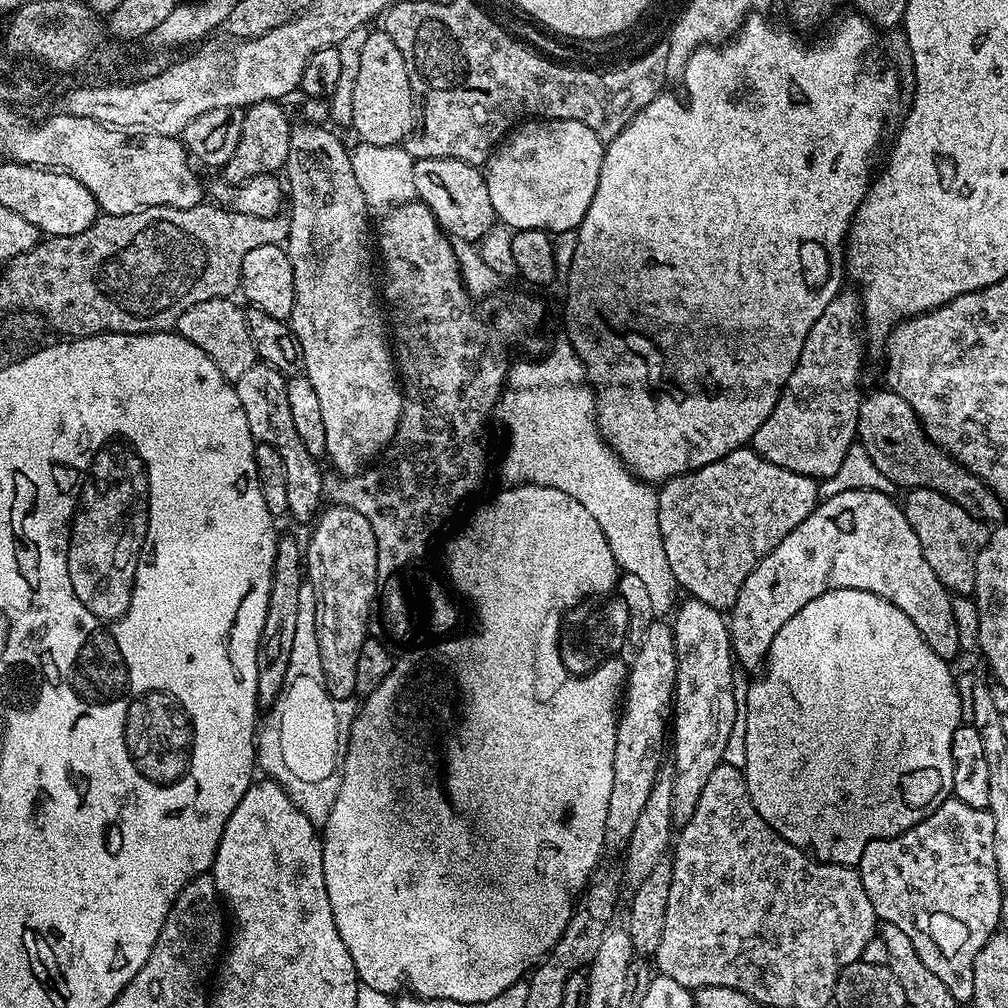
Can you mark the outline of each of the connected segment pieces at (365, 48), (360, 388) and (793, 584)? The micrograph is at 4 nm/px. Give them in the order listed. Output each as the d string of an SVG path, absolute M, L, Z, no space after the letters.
M383 30L369 31L366 42L362 45L362 58L358 61L358 78L354 82L354 114L352 115L351 131L354 130L360 135L359 139L366 144L374 146L390 146L391 144L399 145L400 140L412 128L412 108L414 112L414 97L412 87L410 86L410 74L406 66L406 58L402 58L402 50L398 50L398 46L394 46L394 38L390 38L390 34L386 34Z
M304 124L303 127L293 129L290 140L290 150L287 151L287 162L284 167L284 178L288 193L288 235L284 242L284 249L290 258L291 273L294 274L295 304L289 316L292 333L296 335L296 341L300 347L303 375L307 376L310 386L314 386L314 394L318 394L319 409L322 410L322 427L326 432L324 456L333 464L339 475L349 478L363 473L387 448L388 443L394 438L396 427L400 425L400 414L404 405L404 393L398 383L394 348L390 343L390 332L386 327L386 320L378 315L379 301L374 300L374 288L372 286L372 270L370 268L370 228L368 215L370 210L365 202L365 195L359 189L358 181L354 177L351 153L345 148L341 140L327 128L321 125Z
M846 490L842 494L834 494L834 498L820 500L815 510L766 558L754 566L754 570L742 582L742 590L738 590L738 598L732 603L728 621L728 636L732 639L732 655L735 663L744 668L761 667L762 661L770 650L770 642L774 642L774 634L806 606L814 598L826 594L830 590L866 590L870 594L878 594L886 598L926 638L926 642L934 650L934 654L945 658L961 655L962 649L958 638L958 626L954 626L954 610L952 609L953 597L944 583L936 577L934 570L930 570L930 562L926 562L922 546L918 542L918 534L910 526L903 507L891 500L888 492L875 492L866 490Z

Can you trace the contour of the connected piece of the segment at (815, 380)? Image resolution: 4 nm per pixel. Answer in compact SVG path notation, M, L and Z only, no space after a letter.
M841 290L837 296L822 310L822 318L810 326L810 334L806 334L806 342L802 346L802 354L790 374L784 387L784 393L778 398L770 418L758 426L752 435L750 447L766 462L774 462L774 466L782 466L786 470L794 470L794 474L808 476L817 482L830 478L842 466L842 458L846 458L846 450L857 443L856 427L860 417L860 363L864 360L864 336L862 331L862 301L855 291Z

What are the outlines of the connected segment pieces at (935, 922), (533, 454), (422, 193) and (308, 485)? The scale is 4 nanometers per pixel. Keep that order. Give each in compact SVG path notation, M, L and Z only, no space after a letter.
M950 798L936 813L900 836L871 840L858 865L860 881L866 886L877 917L884 924L898 926L898 930L914 942L918 958L922 958L927 968L946 982L950 994L961 1002L971 1001L974 994L973 961L970 957L1001 927L1000 911L1004 908L1004 896L1000 893L1002 885L994 858L995 841L994 818L987 808L975 809L966 802Z
M561 342L541 360L515 361L500 393L499 416L508 431L508 449L500 464L503 483L537 484L570 494L602 526L617 569L643 581L654 616L667 617L677 607L678 585L662 546L657 493L625 468L600 435L596 427L596 394L571 344Z
M454 158L417 159L414 190L419 203L427 205L445 233L457 241L479 242L498 223L490 190L486 190L483 171L477 165Z
M263 362L252 364L250 370L246 370L246 374L234 382L238 402L242 402L242 410L246 410L246 426L250 426L253 441L272 446L282 460L282 471L286 476L287 515L296 520L310 520L317 511L316 504L322 500L325 479L320 476L317 457L302 446L302 438L298 438L298 430L294 430L290 402L286 399L287 385L285 373Z

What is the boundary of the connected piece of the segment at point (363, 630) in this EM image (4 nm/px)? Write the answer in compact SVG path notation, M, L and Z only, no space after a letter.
M329 503L324 513L321 511L315 517L316 529L308 540L308 548L302 552L302 568L306 573L307 587L311 588L316 599L316 641L318 642L319 675L322 683L332 695L333 700L343 702L349 695L355 693L354 669L358 663L358 650L364 640L369 639L368 611L372 608L372 599L376 596L376 539L366 518L358 514L349 504Z

